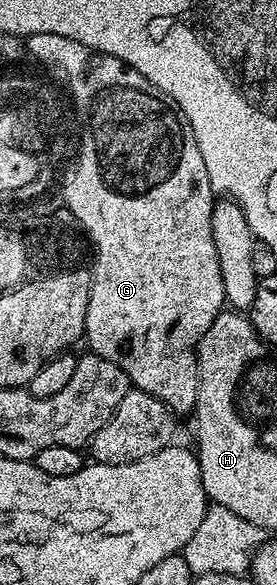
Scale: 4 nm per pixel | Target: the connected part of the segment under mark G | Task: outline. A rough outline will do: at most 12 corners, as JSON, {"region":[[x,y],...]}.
{"region":[[113,54],[64,62],[92,234],[87,349],[191,415],[226,306],[214,191],[176,103]]}

